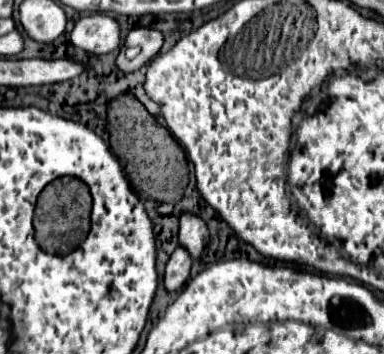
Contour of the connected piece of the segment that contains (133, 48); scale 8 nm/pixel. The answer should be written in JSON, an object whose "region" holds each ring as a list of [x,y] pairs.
{"region":[[[133,28],[121,46],[115,64],[121,72],[135,72],[145,66],[163,46],[163,34],[151,28]]]}

